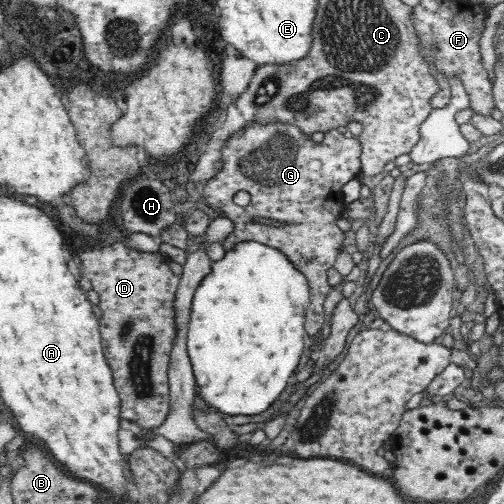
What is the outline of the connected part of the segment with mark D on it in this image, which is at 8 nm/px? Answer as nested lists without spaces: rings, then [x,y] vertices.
[[[120,241],[110,243],[104,248],[95,248],[81,253],[82,273],[92,283],[92,288],[99,294],[102,316],[99,319],[101,347],[106,364],[111,368],[113,383],[120,397],[119,415],[122,419],[138,422],[144,428],[162,426],[170,412],[169,362],[172,339],[174,338],[173,300],[179,276],[168,268],[170,262],[158,251],[134,251]]]

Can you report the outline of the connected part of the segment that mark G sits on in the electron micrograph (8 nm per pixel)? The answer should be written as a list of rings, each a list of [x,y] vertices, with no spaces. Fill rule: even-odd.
[[[250,122],[228,136],[222,146],[222,170],[205,182],[202,196],[206,205],[222,208],[235,222],[232,232],[220,242],[225,250],[234,248],[234,244],[240,244],[240,241],[253,240],[284,252],[304,273],[310,293],[305,314],[306,334],[320,332],[324,324],[322,304],[331,287],[326,279],[326,270],[334,266],[344,238],[344,233],[333,222],[345,216],[343,188],[360,172],[361,149],[358,138],[349,140],[336,129],[310,136],[288,122]],[[240,191],[251,196],[247,206],[234,203],[234,195]],[[253,216],[291,223],[277,228],[246,222]]]

